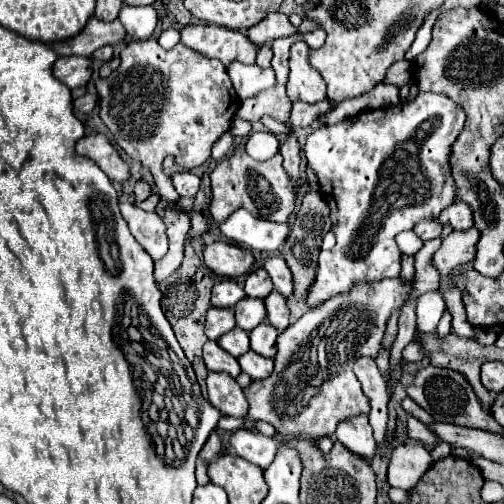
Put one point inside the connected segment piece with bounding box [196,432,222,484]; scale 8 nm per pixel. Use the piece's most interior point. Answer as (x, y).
(211, 449)

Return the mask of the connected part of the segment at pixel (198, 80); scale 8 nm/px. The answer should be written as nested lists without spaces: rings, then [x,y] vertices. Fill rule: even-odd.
[[[156,38],[134,40],[120,52],[120,60],[118,70],[96,82],[100,94],[98,114],[116,144],[152,172],[154,186],[162,198],[166,194],[162,160],[174,156],[176,166],[182,170],[204,164],[210,158],[214,142],[230,130],[240,108],[240,98],[220,60],[200,56],[200,52],[184,44],[164,50]]]

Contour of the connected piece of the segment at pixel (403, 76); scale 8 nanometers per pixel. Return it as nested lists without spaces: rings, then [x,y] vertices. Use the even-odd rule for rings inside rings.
[[[400,60],[400,62],[394,62],[388,72],[386,72],[386,82],[390,84],[396,84],[396,86],[402,86],[406,80],[410,80],[410,68],[412,64],[408,60]]]

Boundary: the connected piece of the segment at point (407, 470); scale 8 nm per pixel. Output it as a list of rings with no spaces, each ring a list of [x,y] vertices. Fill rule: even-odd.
[[[400,444],[392,450],[388,466],[388,482],[394,488],[412,490],[432,466],[432,456],[422,444]]]

